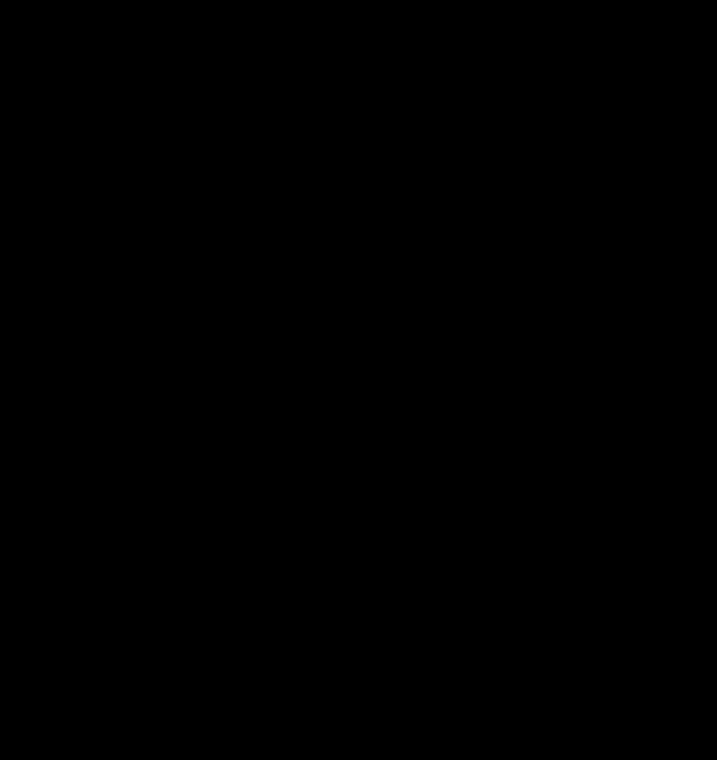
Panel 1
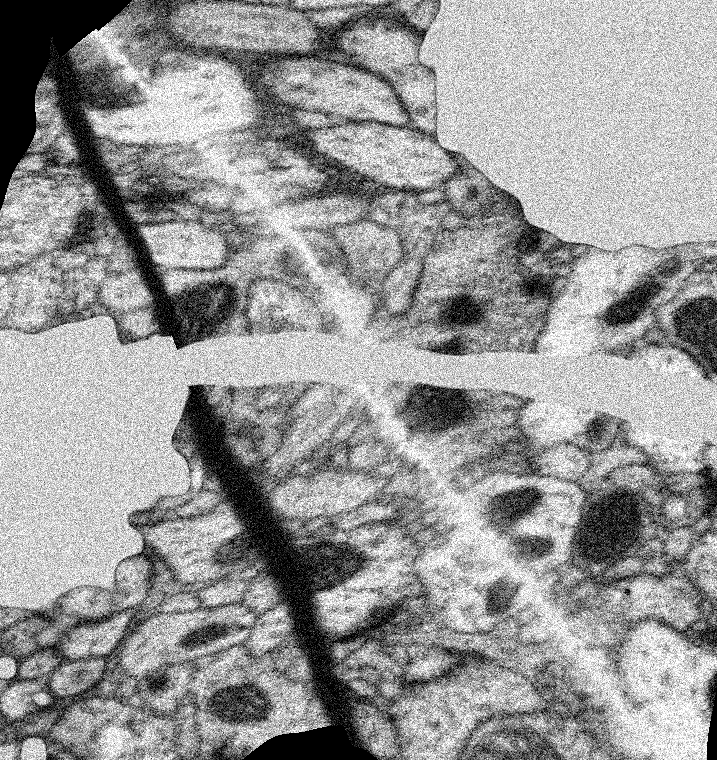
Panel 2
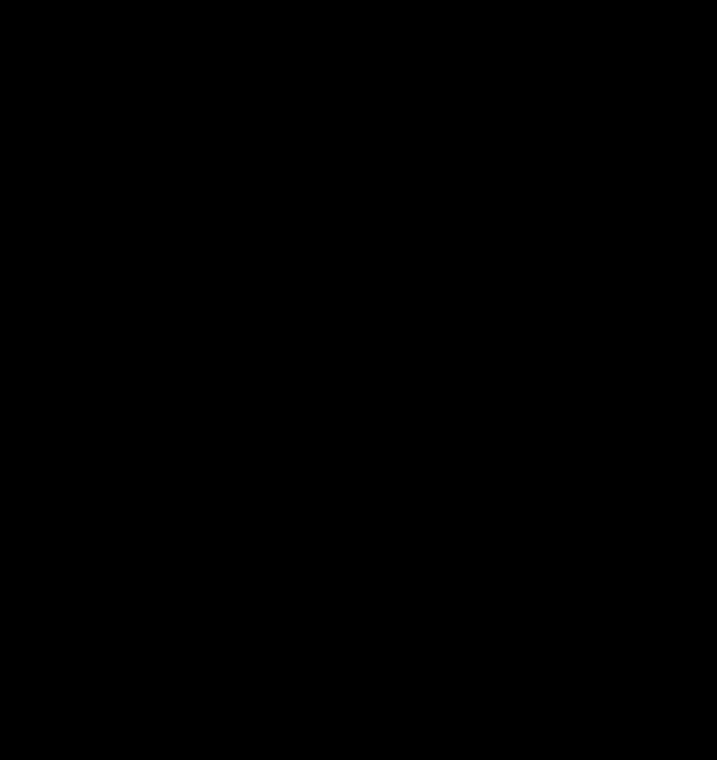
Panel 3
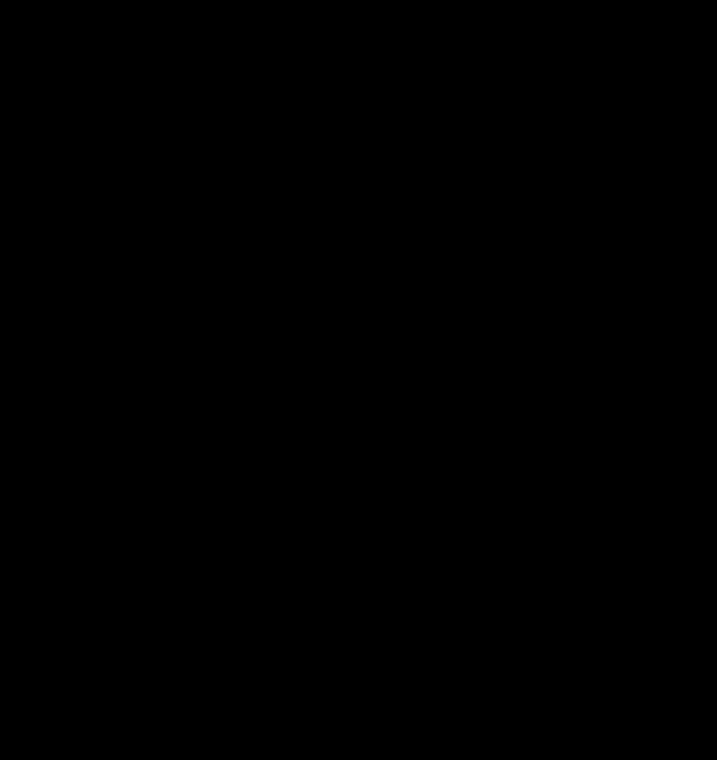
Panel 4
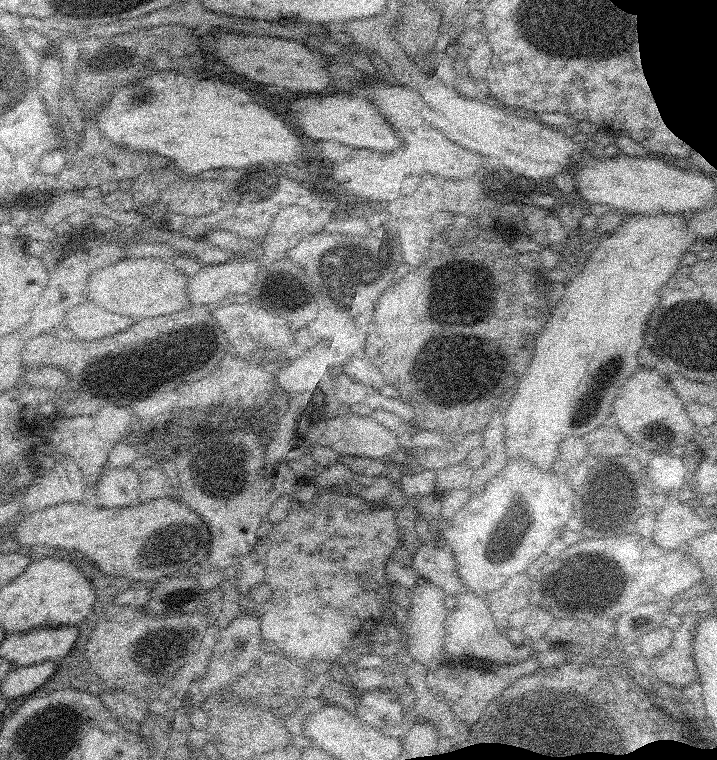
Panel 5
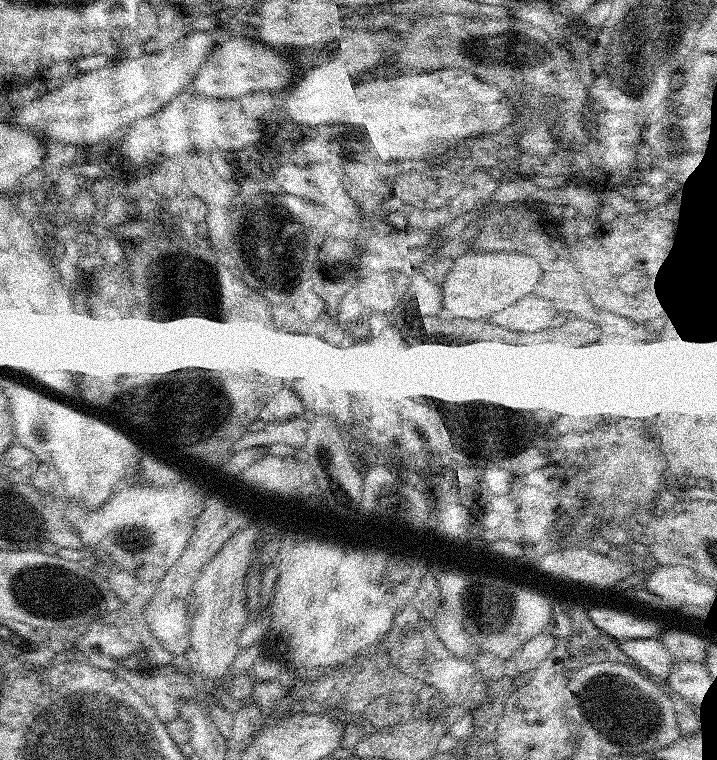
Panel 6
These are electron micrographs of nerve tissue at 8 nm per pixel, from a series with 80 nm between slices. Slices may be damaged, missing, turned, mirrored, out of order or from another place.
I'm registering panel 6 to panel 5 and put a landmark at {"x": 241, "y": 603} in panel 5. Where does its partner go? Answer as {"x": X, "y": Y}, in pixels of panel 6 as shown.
{"x": 412, "y": 580}

